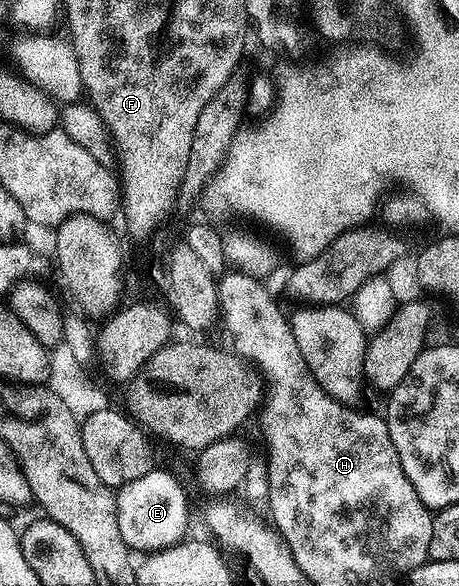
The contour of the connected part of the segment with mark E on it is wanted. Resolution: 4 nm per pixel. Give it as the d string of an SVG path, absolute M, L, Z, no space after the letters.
M161 468L131 480L131 484L116 491L119 533L134 552L156 552L175 546L186 537L185 529L189 526L189 498L181 487L181 482L173 474Z

